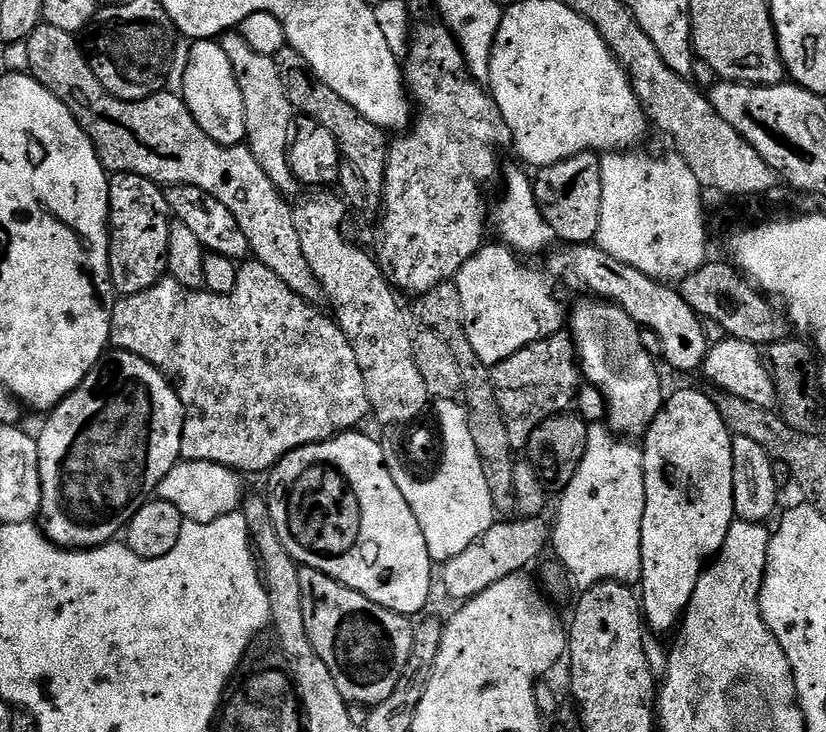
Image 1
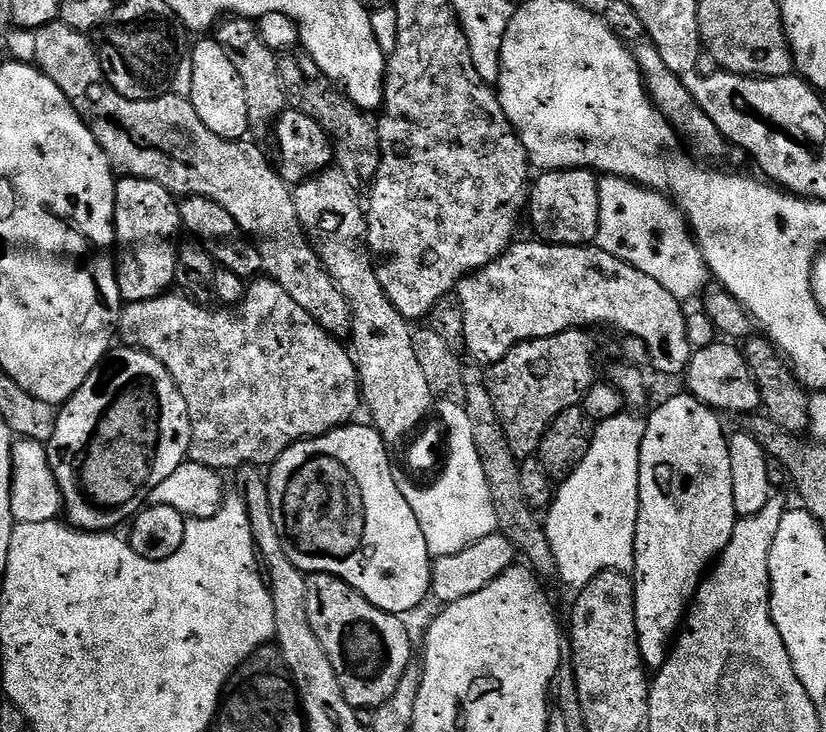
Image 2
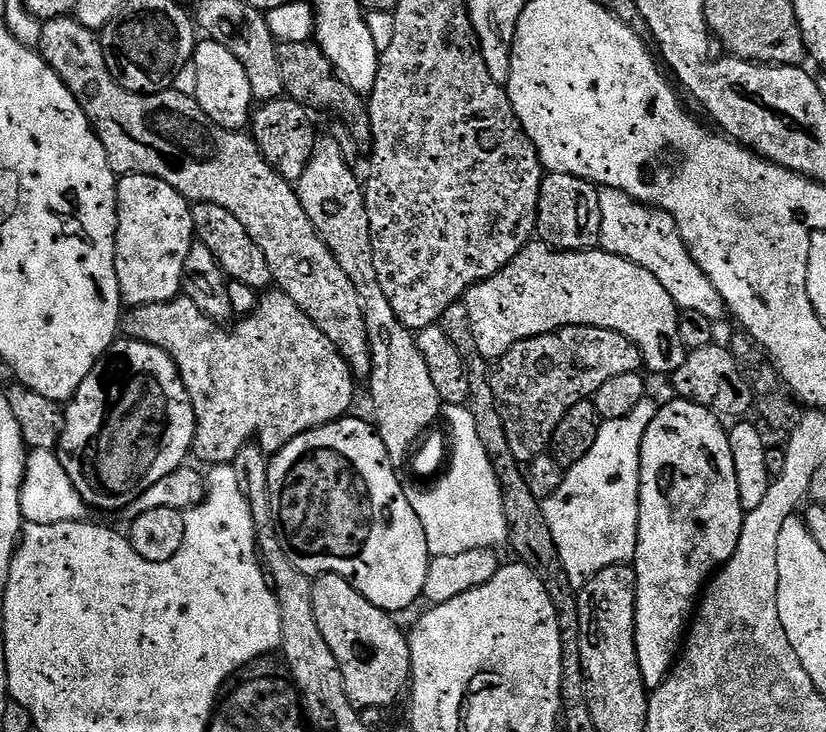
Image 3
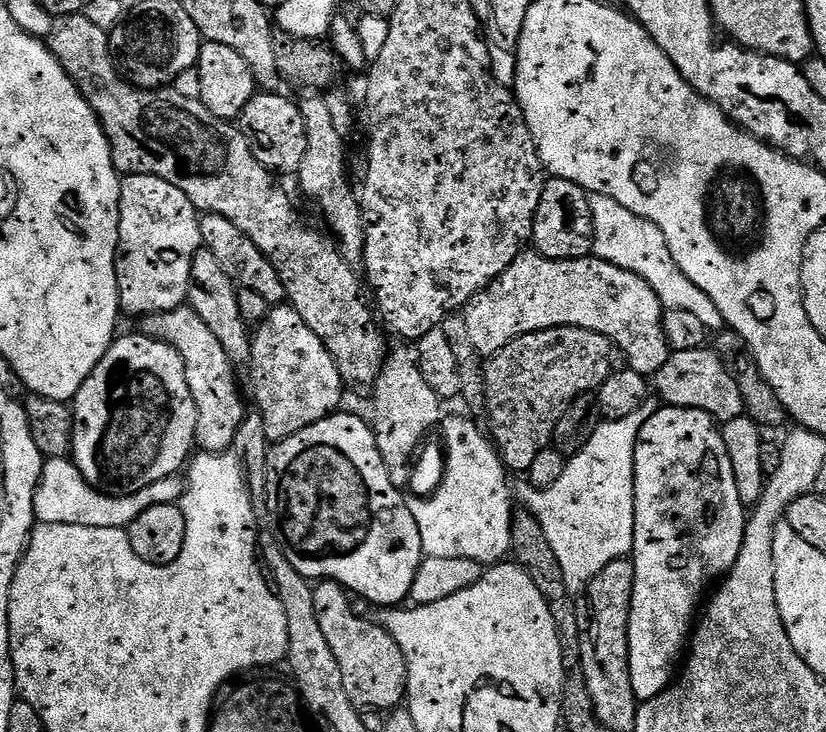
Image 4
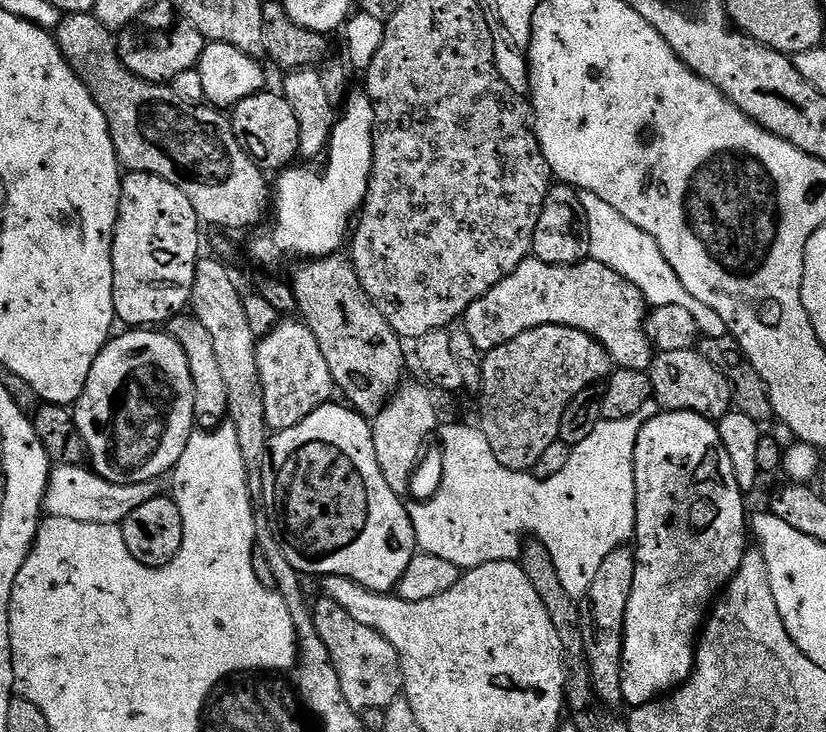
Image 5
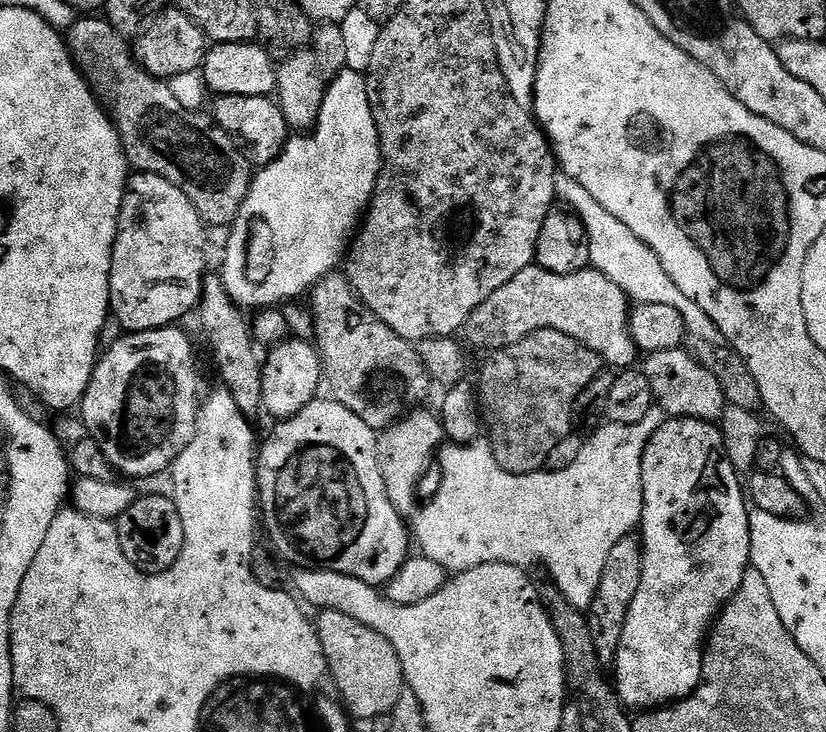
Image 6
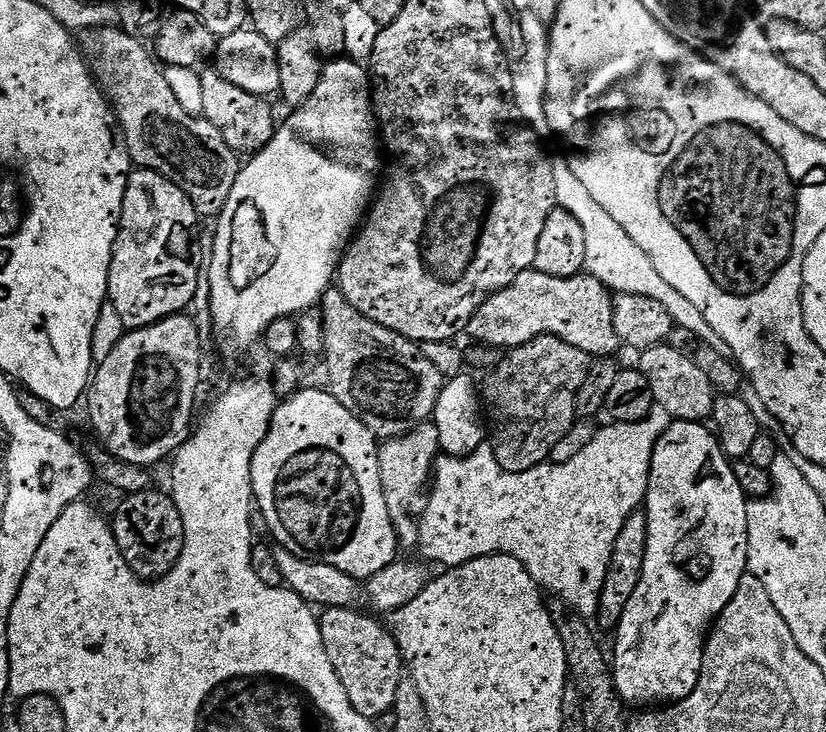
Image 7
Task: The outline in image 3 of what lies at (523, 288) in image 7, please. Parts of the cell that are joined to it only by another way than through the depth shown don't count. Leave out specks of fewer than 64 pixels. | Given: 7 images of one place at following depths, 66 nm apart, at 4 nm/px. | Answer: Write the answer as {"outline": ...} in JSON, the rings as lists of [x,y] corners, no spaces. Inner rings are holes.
{"outline":[[[529,242],[505,268],[498,270],[498,274],[474,285],[462,302],[466,306],[466,314],[470,314],[471,347],[476,347],[477,354],[485,356],[489,362],[499,360],[526,338],[570,326],[598,326],[602,330],[622,334],[640,351],[643,367],[664,378],[671,377],[678,366],[682,366],[686,355],[680,337],[681,309],[676,307],[674,298],[670,298],[666,286],[662,286],[650,270],[603,250],[562,252],[543,242]]]}

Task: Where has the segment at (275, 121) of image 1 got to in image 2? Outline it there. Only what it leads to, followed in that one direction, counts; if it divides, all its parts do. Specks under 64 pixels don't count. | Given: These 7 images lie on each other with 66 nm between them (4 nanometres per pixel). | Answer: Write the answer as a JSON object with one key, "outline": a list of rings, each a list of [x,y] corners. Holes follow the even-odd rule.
{"outline":[[[246,16],[225,18],[215,25],[214,39],[222,50],[226,50],[226,58],[234,62],[234,70],[242,78],[242,86],[246,90],[246,110],[251,127],[264,128],[273,123],[276,117],[284,113],[288,104],[288,95],[284,93],[280,77],[280,62],[277,53],[262,38],[255,19]]]}

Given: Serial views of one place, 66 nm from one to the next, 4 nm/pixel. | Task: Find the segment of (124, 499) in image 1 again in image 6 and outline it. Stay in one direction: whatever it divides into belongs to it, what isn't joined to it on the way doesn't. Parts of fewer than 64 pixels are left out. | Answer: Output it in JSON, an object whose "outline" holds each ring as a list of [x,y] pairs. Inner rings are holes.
{"outline":[[[173,326],[170,328],[159,328],[158,330],[150,330],[149,332],[133,332],[131,334],[121,335],[120,339],[116,341],[116,345],[114,347],[107,349],[97,359],[96,369],[92,371],[92,377],[90,378],[90,382],[88,383],[88,389],[86,390],[86,394],[84,395],[82,401],[82,409],[84,408],[84,412],[82,411],[82,419],[84,421],[84,425],[88,427],[90,430],[90,434],[94,434],[94,438],[98,442],[98,446],[102,450],[102,454],[106,454],[106,458],[111,462],[112,467],[116,469],[117,473],[121,477],[124,478],[132,478],[128,476],[156,476],[160,471],[171,469],[172,463],[175,462],[177,458],[182,454],[182,450],[186,450],[186,446],[189,442],[194,438],[194,434],[196,433],[196,417],[198,415],[198,399],[196,400],[196,356],[192,353],[192,344],[188,341],[188,336],[183,332],[183,327]]]}

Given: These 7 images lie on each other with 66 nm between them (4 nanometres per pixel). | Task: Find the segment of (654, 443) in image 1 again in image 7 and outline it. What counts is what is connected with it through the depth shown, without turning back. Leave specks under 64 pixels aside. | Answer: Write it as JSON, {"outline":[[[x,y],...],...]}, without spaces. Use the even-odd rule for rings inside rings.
{"outline":[[[673,420],[652,452],[648,493],[642,505],[648,518],[646,562],[642,562],[638,586],[614,629],[616,653],[610,656],[618,694],[625,705],[633,704],[633,709],[674,704],[698,686],[708,633],[748,572],[746,514],[750,501],[738,486],[732,465],[715,431],[707,423],[694,420]]]}

